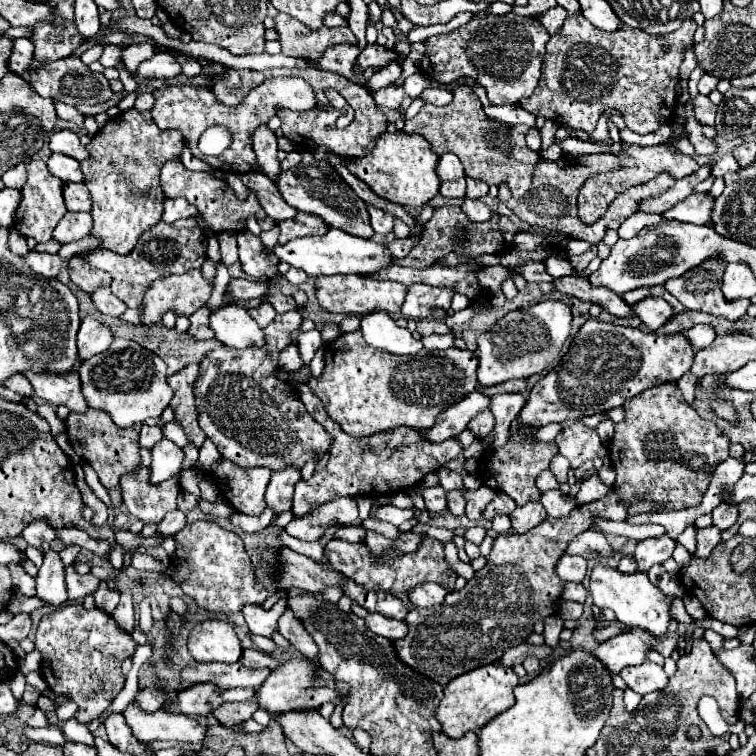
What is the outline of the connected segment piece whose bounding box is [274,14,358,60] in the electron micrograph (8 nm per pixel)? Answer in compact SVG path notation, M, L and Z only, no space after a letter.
M278 14L276 30L280 32L282 54L286 56L300 56L308 60L320 60L324 52L336 44L352 44L358 46L354 32L348 26L342 28L318 28L312 30L306 24L290 18L288 14Z

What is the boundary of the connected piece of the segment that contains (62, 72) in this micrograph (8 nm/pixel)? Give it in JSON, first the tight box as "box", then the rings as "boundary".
{"box":[28,56,114,106],"boundary":[[[78,56],[56,60],[56,62],[50,62],[42,68],[30,70],[30,80],[28,82],[40,96],[52,98],[56,102],[64,102],[64,104],[70,104],[70,106],[104,104],[114,96],[114,90],[110,88],[110,80],[106,80],[104,74],[92,72],[86,64],[80,62]]]}

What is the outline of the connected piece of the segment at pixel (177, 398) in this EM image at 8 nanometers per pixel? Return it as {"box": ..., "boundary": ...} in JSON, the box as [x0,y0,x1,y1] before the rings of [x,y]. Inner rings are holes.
{"box":[168,364,206,446],"boundary":[[[198,364],[186,366],[186,370],[170,376],[168,384],[174,390],[170,406],[176,418],[182,422],[188,440],[192,440],[196,446],[202,446],[206,434],[198,424],[198,412],[196,412],[196,402],[194,402],[194,382],[198,378],[198,370],[200,370]]]}

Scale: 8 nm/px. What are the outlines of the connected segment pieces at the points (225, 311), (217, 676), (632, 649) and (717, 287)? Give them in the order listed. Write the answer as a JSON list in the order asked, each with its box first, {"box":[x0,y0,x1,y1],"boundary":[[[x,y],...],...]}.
[{"box":[210,306,264,348],"boundary":[[[222,306],[210,314],[210,328],[216,332],[218,342],[230,348],[260,346],[264,334],[244,308]]]},{"box":[182,662,272,688],"boundary":[[[192,662],[188,668],[182,670],[182,688],[188,688],[190,684],[198,682],[214,682],[222,688],[258,688],[272,670],[248,670],[240,662],[236,664],[198,664]]]},{"box":[592,620,678,672],"boundary":[[[676,620],[670,622],[668,632],[662,636],[654,636],[648,630],[628,630],[602,642],[592,654],[598,656],[598,660],[606,662],[610,672],[620,672],[626,666],[640,666],[642,662],[646,662],[648,652],[654,650],[654,644],[672,638],[676,630],[678,630]]]},{"box":[664,260,750,322],"boundary":[[[706,260],[702,266],[682,274],[682,278],[672,278],[670,282],[664,284],[664,288],[672,296],[676,296],[684,304],[686,310],[700,310],[700,312],[708,312],[712,316],[722,316],[722,318],[736,322],[746,314],[750,300],[726,300],[726,296],[722,294],[722,274],[724,274],[724,270],[726,270],[726,262]]]}]

